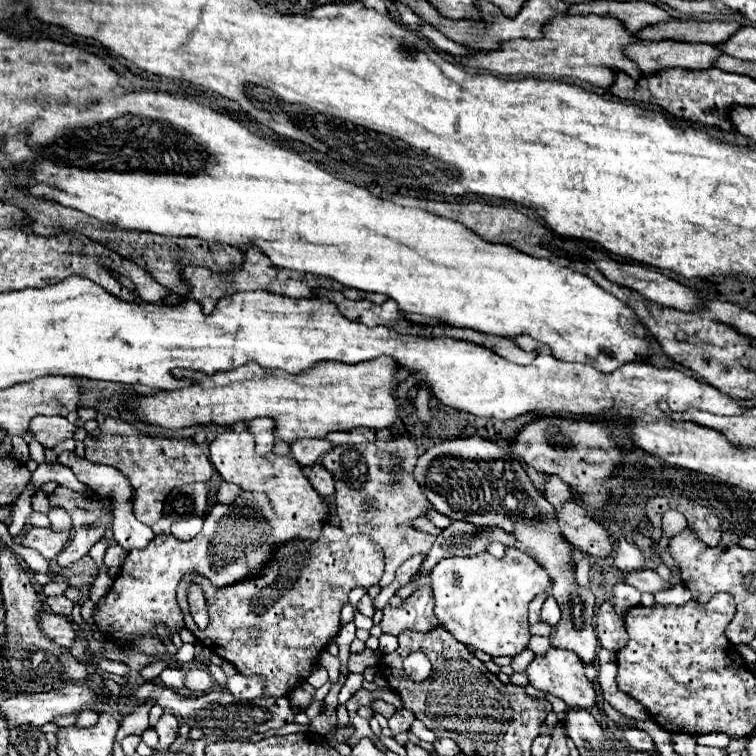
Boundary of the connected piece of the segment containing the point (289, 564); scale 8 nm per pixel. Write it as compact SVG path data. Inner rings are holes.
M326 523L324 527L322 527L322 537L320 537L320 541L316 541L316 543L312 543L312 545L302 545L300 541L296 541L298 545L282 545L276 553L274 553L274 557L272 557L272 561L264 567L264 571L262 571L262 575L260 577L252 577L252 579L248 579L248 581L242 581L240 585L232 585L232 587L228 587L228 589L212 589L212 585L208 585L208 579L204 579L204 577L200 577L200 575L188 575L188 577L184 577L182 581L180 581L180 585L178 585L178 605L180 605L180 609L182 609L182 613L184 613L184 625L186 625L186 629L190 629L192 633L194 633L194 637L204 645L204 647L208 647L214 655L218 655L218 657L222 657L222 659L226 659L228 663L232 663L242 675L260 675L262 679L264 679L264 695L262 697L286 697L286 695L290 695L300 683L304 683L306 679L308 679L308 675L312 673L312 669L318 665L318 655L320 655L320 651L324 651L326 649L326 645L338 635L338 631L340 631L340 609L348 603L348 593L354 589L354 587L364 587L364 589L368 589L368 587L372 587L372 585L376 585L378 581L380 581L380 577L382 577L382 573L384 573L384 553L382 553L382 549L374 543L374 541L370 541L368 537L364 537L364 535L346 535L340 527L334 527L334 525L330 525L330 523ZM192 583L198 583L200 585L200 589L204 591L204 597L206 597L206 605L208 605L208 617L210 617L210 621L208 621L208 627L206 627L206 631L200 631L198 627L196 627L196 623L194 623L194 619L192 619L192 615L190 615L190 609L188 609L188 587L192 585Z

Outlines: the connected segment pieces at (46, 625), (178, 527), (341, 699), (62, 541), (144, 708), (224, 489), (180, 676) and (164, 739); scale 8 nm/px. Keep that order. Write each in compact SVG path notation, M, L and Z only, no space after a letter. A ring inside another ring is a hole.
M40 611L38 613L38 629L56 645L64 645L64 647L72 647L76 641L76 629L72 625L72 621L68 621L66 617L54 615L54 613L46 613Z
M190 517L188 521L172 523L172 535L176 535L180 541L192 539L200 529L202 529L202 517Z
M350 673L348 679L346 679L346 683L344 683L344 687L342 687L342 691L340 691L340 695L338 695L338 705L344 705L362 687L362 681L364 681L362 675Z
M32 527L24 539L22 545L40 551L48 561L54 559L70 541L70 531L54 531L52 527Z
M144 703L144 705L138 705L132 713L128 713L128 715L120 721L116 739L122 741L126 735L142 735L142 733L150 727L150 725L148 725L148 715L150 715L152 705L154 705L154 703Z
M224 481L224 483L220 483L220 487L218 487L216 499L218 499L218 503L228 503L228 501L234 501L236 493L238 493L238 487Z
M164 669L164 671L160 673L160 681L162 681L162 685L166 685L166 687L182 689L182 687L184 687L184 671L182 671L182 669Z
M162 715L160 717L160 721L156 723L156 733L158 733L158 737L160 737L160 741L158 741L158 745L154 747L154 751L166 751L176 739L178 739L178 731L180 731L180 723L172 717L172 715Z

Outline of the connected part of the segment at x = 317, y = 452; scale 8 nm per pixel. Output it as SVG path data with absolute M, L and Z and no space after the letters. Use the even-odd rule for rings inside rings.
M308 439L308 441L294 441L290 445L292 457L298 461L300 467L312 467L320 455L332 449L332 443L326 439Z

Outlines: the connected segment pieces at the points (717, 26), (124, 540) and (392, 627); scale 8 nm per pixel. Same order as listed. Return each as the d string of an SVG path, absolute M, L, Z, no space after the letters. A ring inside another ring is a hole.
M668 19L658 25L648 25L636 33L642 41L684 41L684 43L710 43L718 45L726 41L734 29L740 29L734 21L684 21L684 19Z
M64 451L58 455L58 461L66 467L70 467L76 477L80 477L80 481L88 483L90 489L98 495L98 497L104 497L112 503L112 531L114 531L114 541L124 547L126 551L130 549L142 549L146 547L152 539L154 539L154 533L148 525L140 523L134 515L132 515L132 499L134 499L134 491L132 491L132 485L128 479L124 479L124 475L116 469L116 467L106 467L106 465L92 465L90 461L86 459L78 459L74 453L70 451Z
M430 573L420 575L416 581L416 589L400 607L386 605L384 617L380 621L382 633L388 635L400 635L402 631L420 631L428 633L432 629L444 627L436 615L434 615L434 597L432 597L432 585L430 585Z

